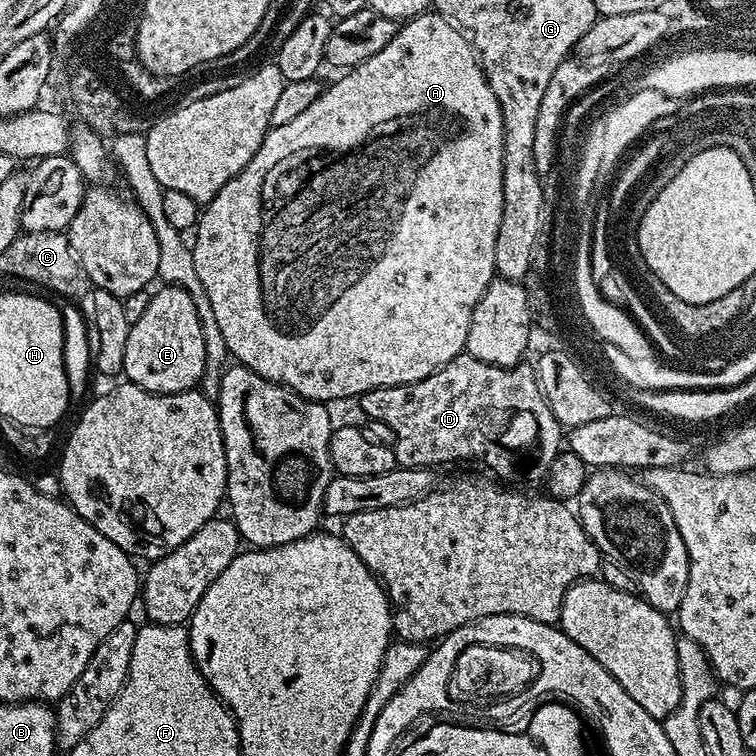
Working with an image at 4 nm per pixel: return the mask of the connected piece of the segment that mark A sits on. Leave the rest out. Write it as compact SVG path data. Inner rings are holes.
M435 10L413 16L411 20L401 23L397 27L394 38L390 38L390 42L386 42L386 46L382 46L382 50L378 50L378 54L374 54L374 58L366 58L366 62L362 62L356 68L347 69L341 76L344 77L334 81L329 88L327 85L321 91L320 97L310 106L306 106L306 110L302 110L302 114L298 114L298 118L286 122L286 126L269 128L264 136L262 146L256 151L254 158L250 158L248 165L237 176L230 178L230 182L226 182L226 186L222 186L222 190L218 190L218 194L211 202L203 205L194 229L196 241L193 239L190 244L198 282L202 282L202 286L206 290L206 298L210 298L210 306L214 309L214 318L222 330L222 338L226 338L229 357L235 363L254 370L254 374L258 374L270 382L280 384L283 388L289 388L290 391L304 396L307 400L321 402L348 400L351 396L352 399L358 398L370 390L413 384L434 374L439 368L446 366L446 362L450 362L467 349L470 322L474 310L478 306L482 294L492 285L493 279L497 275L494 246L498 242L498 228L502 226L504 210L504 115L500 109L498 98L486 78L484 68L480 64L480 58L476 55L476 49L472 47L471 40L447 16L442 16Z

